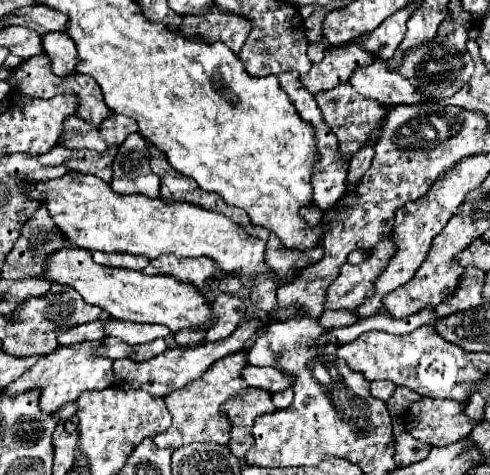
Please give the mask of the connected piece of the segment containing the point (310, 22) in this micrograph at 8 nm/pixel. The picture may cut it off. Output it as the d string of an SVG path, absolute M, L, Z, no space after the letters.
M331 8L327 10L315 10L307 20L305 20L305 36L309 44L315 44L317 40L323 40L323 32L321 32L321 24L325 20L325 16L331 12Z

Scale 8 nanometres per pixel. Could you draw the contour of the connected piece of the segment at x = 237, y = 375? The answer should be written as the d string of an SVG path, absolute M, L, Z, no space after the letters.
M241 350L241 352L235 352L235 354L229 354L221 360L217 360L217 364L213 364L205 376L193 380L193 384L187 384L185 388L179 388L177 392L171 392L169 396L165 396L165 404L171 412L171 418L173 418L173 424L167 428L167 432L161 432L159 436L153 438L153 442L159 446L159 448L169 448L169 450L175 450L175 448L181 448L185 444L191 444L191 442L217 442L217 444L227 444L229 440L229 430L231 430L231 424L227 420L227 416L221 414L221 404L237 394L239 390L247 388L243 376L241 376L241 370L247 366L247 354Z

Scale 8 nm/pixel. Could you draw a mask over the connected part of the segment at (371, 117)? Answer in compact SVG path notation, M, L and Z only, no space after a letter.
M339 84L337 88L319 92L315 96L315 100L321 108L325 124L333 130L333 134L339 140L339 152L341 152L341 158L345 162L349 162L371 140L373 128L377 128L377 124L387 114L387 108L383 104L377 104L377 100L369 100L369 98L361 96L359 92L353 92L351 84Z

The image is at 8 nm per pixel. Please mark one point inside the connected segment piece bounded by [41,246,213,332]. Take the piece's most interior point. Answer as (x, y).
(124, 294)

